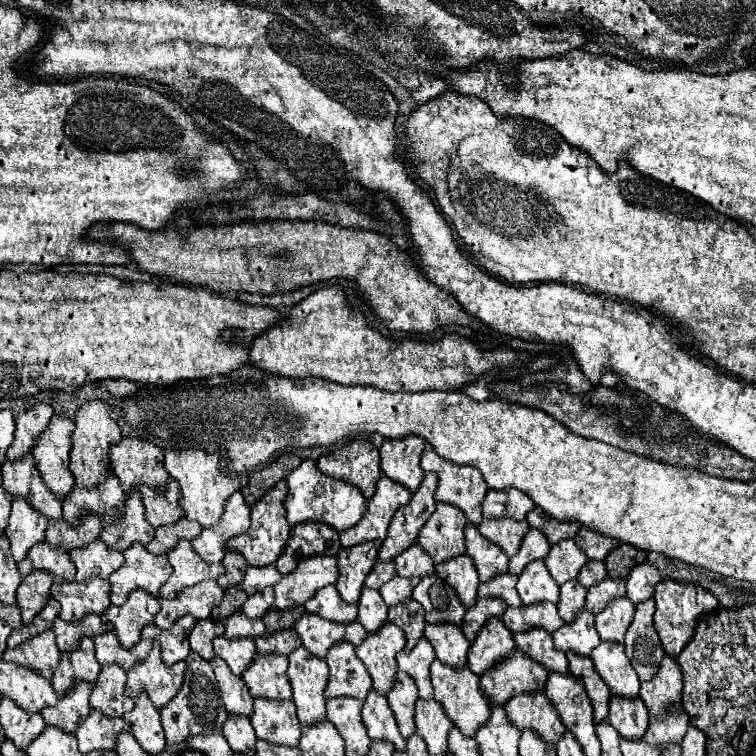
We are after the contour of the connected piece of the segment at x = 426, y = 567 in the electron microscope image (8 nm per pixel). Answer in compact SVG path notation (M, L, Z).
M417 542L395 558L395 566L397 566L397 574L405 578L413 578L413 576L421 578L435 570L433 558L429 558L429 554Z

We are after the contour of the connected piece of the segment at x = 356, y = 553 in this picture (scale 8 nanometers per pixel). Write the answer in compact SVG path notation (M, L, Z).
M381 540L363 542L351 548L341 548L337 552L337 590L345 602L357 602L361 594L361 586L373 564L377 562Z

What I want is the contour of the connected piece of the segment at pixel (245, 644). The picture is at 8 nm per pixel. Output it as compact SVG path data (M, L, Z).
M217 636L213 640L213 648L215 654L219 658L223 658L227 662L227 666L231 668L233 674L241 676L241 672L251 664L253 656L255 656L255 642L253 638L225 638L225 636Z

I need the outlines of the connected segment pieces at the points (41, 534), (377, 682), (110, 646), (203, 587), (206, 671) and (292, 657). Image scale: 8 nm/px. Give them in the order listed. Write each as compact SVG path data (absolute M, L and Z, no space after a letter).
M21 496L13 498L5 534L11 542L11 554L15 562L21 562L33 544L45 540L45 528L47 518L39 514L39 510L33 510L33 506L29 506L29 502L25 502Z
M385 622L377 632L369 632L367 638L357 646L359 660L367 666L373 688L387 694L397 674L395 654L405 646L405 636L399 626Z
M103 632L103 634L95 636L93 642L95 642L95 650L97 650L97 660L101 666L119 664L125 670L129 670L129 666L141 662L149 654L151 644L153 644L149 638L141 638L141 642L137 642L133 648L123 648L115 632Z
M203 580L195 586L189 586L181 590L175 598L159 598L161 610L155 616L155 624L161 628L169 628L171 622L185 614L193 614L197 620L209 618L211 610L219 606L223 598L223 588L217 584L217 580Z
M191 652L185 662L187 662L187 670L181 690L167 706L159 710L165 738L171 746L183 742L185 738L189 738L189 734L209 734L209 730L221 730L227 718L227 710L217 694L217 680L213 668L205 668L205 660L195 652Z
M299 646L289 654L287 676L293 688L293 702L297 706L299 722L315 724L319 720L325 720L323 690L329 676L327 662Z

